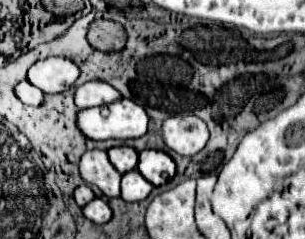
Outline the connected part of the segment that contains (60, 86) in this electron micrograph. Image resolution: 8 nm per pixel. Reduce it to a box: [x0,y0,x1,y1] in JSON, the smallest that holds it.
[27,58,77,94]

